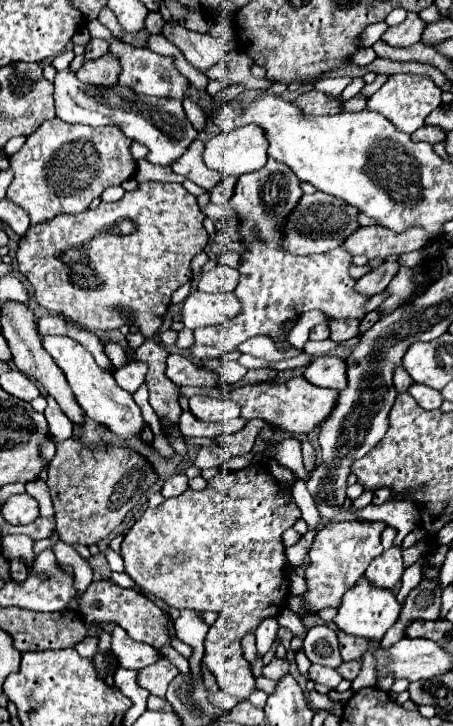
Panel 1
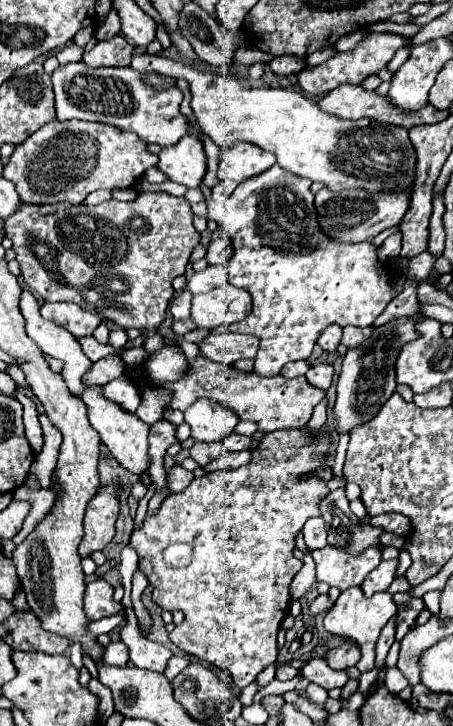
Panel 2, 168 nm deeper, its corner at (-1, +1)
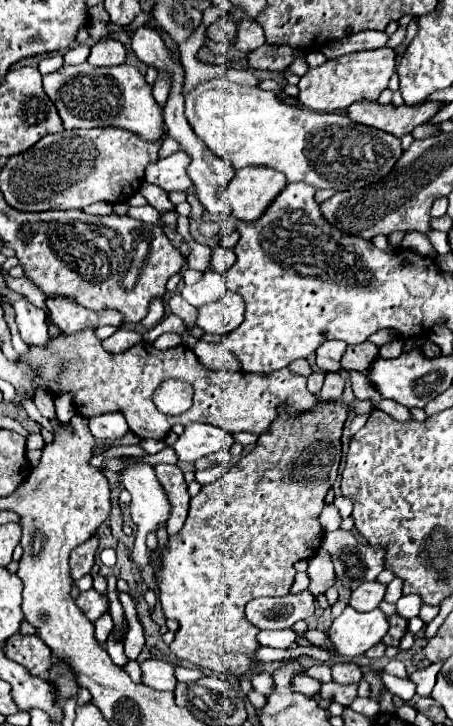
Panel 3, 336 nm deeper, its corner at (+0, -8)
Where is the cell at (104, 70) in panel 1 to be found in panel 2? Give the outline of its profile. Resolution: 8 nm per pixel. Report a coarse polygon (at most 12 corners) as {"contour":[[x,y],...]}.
{"contour":[[123,35],[85,51],[89,67],[127,67],[133,45]]}

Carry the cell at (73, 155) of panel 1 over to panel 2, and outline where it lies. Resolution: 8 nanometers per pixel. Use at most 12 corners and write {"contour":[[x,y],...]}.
{"contour":[[51,121],[3,167],[23,203],[133,187],[157,155],[133,133]]}

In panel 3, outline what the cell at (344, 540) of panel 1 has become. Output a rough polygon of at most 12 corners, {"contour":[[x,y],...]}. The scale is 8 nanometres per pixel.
{"contour":[[326,550],[308,558],[308,590],[318,596],[336,584]]}

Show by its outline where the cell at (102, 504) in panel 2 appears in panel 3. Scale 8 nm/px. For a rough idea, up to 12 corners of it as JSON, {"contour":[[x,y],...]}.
{"contour":[[92,536],[70,556],[72,578],[78,580],[94,566],[98,536]]}

